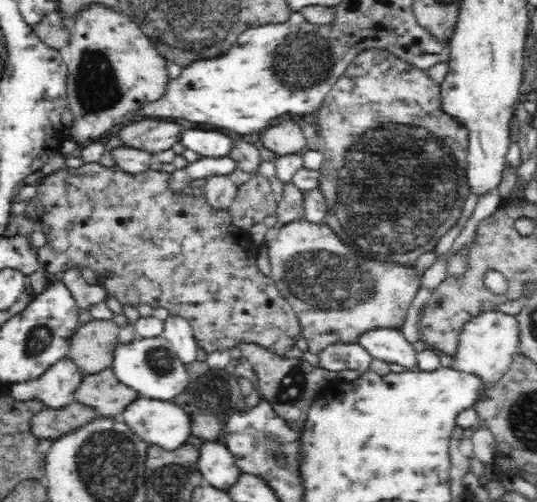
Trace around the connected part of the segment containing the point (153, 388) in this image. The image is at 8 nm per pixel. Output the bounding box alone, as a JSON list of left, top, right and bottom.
[112,335,191,401]

